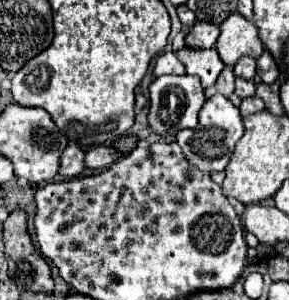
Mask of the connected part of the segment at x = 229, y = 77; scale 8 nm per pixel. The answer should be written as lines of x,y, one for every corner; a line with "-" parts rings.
226,65
218,77
218,81
214,85
210,85
206,89
206,97
212,97
216,93
222,93
224,97
230,97
234,93
234,71
232,71
232,65

